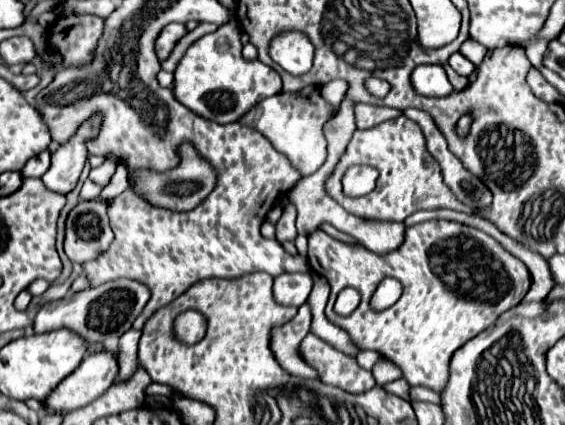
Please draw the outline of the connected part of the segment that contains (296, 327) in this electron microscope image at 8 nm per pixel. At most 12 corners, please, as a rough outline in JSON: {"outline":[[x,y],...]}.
{"outline":[[308,304],[272,330],[272,354],[292,376],[316,378],[298,352],[310,330]]}

